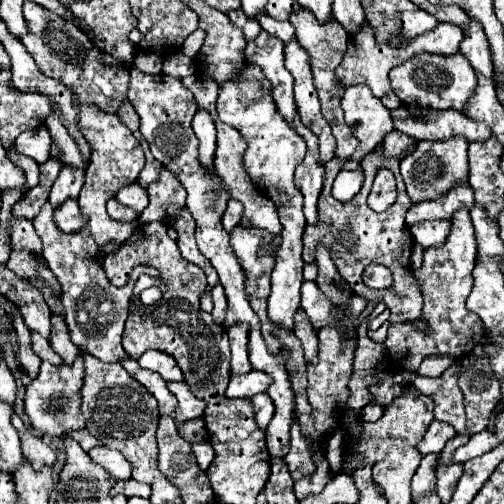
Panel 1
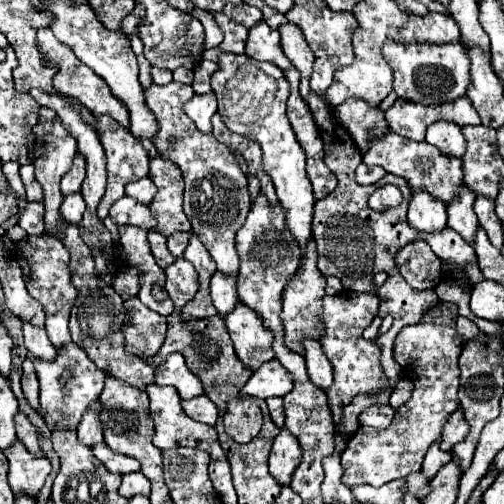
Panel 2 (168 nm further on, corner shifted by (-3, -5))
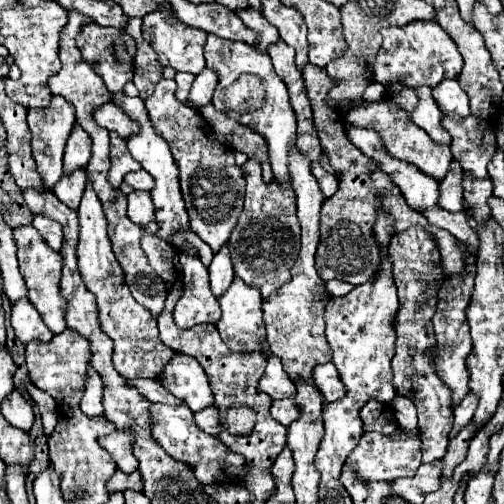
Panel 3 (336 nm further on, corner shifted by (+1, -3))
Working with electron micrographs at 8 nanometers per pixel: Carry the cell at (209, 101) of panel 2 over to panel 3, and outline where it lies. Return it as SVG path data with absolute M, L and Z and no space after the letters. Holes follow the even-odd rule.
M204 69L204 71L194 79L194 85L192 85L190 95L188 95L188 103L190 103L196 111L200 111L202 107L210 105L216 83L218 83L218 75L214 75L214 71L210 71L210 69Z

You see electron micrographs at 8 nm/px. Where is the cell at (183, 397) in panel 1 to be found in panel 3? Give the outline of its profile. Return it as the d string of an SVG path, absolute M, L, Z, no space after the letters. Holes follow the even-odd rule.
M210 405L210 407L206 407L206 409L202 409L202 411L198 411L198 413L194 413L194 419L196 419L196 425L204 431L204 433L208 433L208 435L218 435L218 409L214 407L214 405Z

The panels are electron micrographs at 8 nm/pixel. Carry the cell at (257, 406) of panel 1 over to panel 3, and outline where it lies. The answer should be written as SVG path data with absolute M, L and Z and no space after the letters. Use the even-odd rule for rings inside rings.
M276 399L276 401L272 401L272 407L270 407L270 411L272 411L272 417L276 419L276 421L280 421L284 427L288 427L292 421L296 421L298 419L298 407L294 405L294 401L292 399Z

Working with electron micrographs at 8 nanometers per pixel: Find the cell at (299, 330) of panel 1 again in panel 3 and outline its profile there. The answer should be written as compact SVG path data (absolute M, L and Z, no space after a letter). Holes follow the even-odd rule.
M330 361L316 365L312 379L326 401L336 401L336 399L344 397L344 393L346 393L342 387L342 381L338 379L338 371L336 371L334 363L330 363Z

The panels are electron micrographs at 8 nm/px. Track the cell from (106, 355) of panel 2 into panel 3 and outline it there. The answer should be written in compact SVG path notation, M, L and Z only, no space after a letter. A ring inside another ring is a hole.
M128 379L126 383L130 383L130 387L136 387L152 403L166 403L166 405L178 403L178 399L170 395L156 379Z

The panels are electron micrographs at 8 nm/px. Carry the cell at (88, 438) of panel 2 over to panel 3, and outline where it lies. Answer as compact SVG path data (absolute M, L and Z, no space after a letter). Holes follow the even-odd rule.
M90 367L86 377L86 391L80 401L80 409L88 417L104 417L102 411L102 379L98 379L98 373Z

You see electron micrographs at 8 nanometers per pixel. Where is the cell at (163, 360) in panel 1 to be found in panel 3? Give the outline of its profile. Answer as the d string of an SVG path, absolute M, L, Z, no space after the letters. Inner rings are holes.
M176 353L162 369L160 383L178 399L182 399L194 413L214 403L208 377L196 359Z

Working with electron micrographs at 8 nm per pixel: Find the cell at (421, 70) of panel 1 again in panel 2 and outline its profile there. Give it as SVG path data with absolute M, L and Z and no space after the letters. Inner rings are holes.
M386 41L382 55L392 67L394 73L394 91L402 99L418 101L424 105L440 105L452 101L454 97L466 95L466 85L470 83L470 59L466 57L460 41L450 41L444 45L438 43L400 43Z

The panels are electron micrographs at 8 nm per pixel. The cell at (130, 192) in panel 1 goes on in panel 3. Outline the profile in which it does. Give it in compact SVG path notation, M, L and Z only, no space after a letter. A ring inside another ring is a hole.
M146 171L130 173L130 175L124 177L124 181L126 181L132 189L138 189L138 191L152 191L152 187L154 187L154 179L152 179Z

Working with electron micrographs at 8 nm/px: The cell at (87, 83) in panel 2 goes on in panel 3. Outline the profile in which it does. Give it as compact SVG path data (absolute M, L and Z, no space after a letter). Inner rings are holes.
M104 103L98 107L94 111L94 121L108 131L116 131L122 139L128 139L136 131L136 125L130 121L130 117L122 113L122 109L114 103Z

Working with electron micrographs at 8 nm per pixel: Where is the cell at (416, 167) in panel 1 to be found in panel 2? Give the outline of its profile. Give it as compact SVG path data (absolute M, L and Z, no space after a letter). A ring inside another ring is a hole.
M436 121L434 125L428 125L426 143L438 147L444 155L452 157L462 157L462 153L466 151L466 141L460 127L450 121Z

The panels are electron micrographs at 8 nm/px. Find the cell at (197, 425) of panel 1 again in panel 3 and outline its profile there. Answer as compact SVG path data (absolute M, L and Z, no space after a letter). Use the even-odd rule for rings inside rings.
M152 403L150 405L150 417L154 419L152 423L152 435L156 443L176 461L184 461L194 469L194 475L202 485L206 483L238 483L242 475L246 473L244 469L244 457L238 453L232 453L226 449L218 439L212 435L206 435L196 423L194 423L194 413L186 403L180 405L162 405L162 403Z

